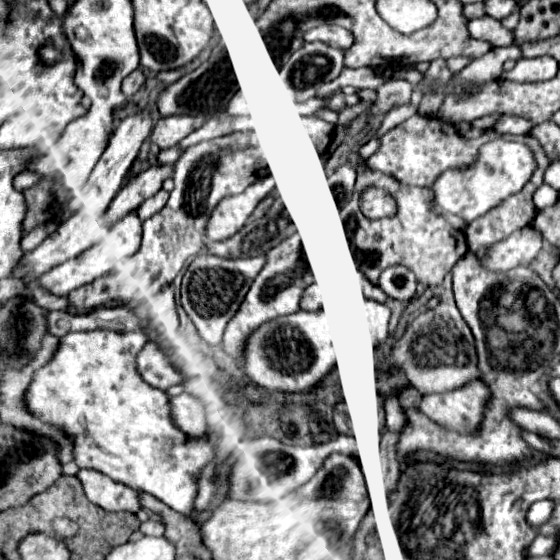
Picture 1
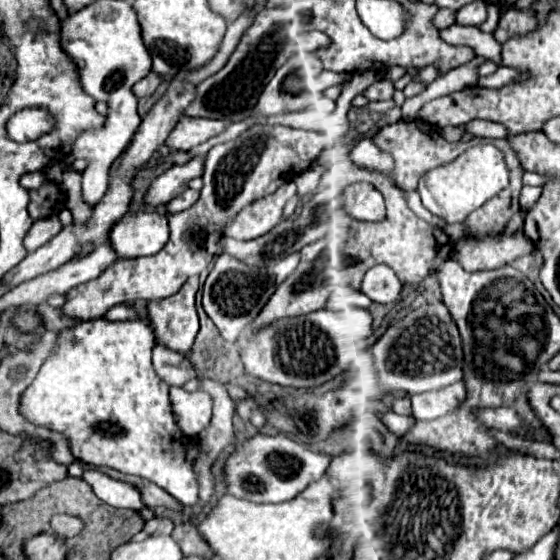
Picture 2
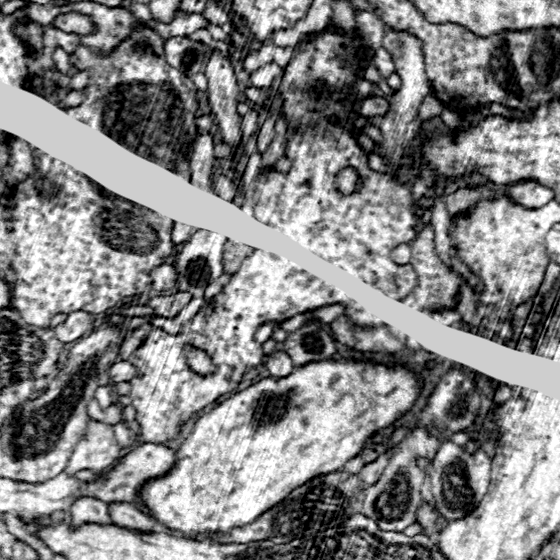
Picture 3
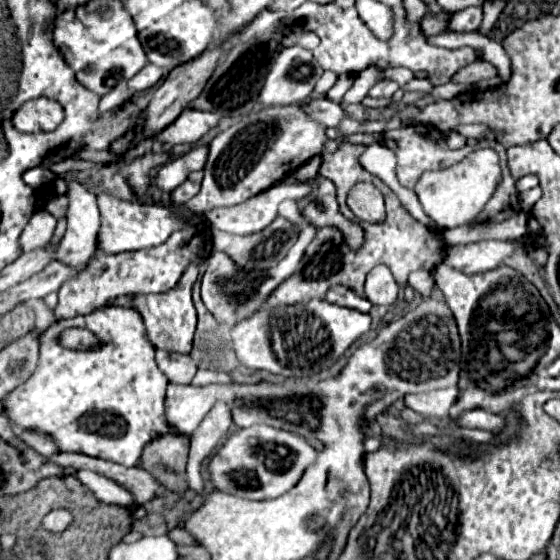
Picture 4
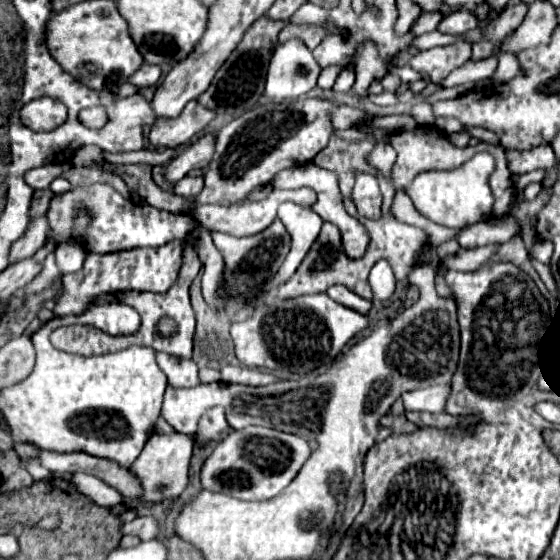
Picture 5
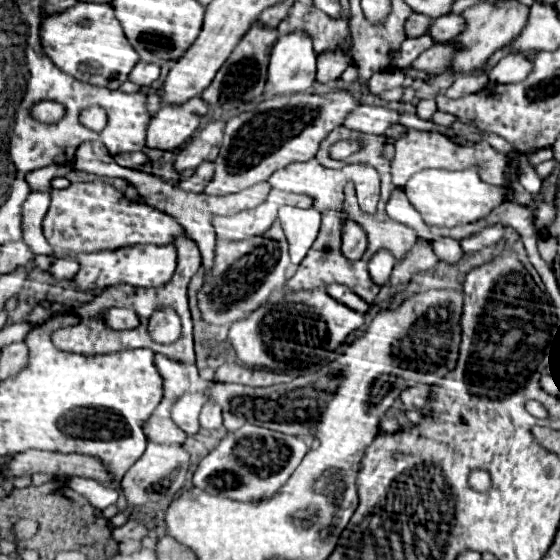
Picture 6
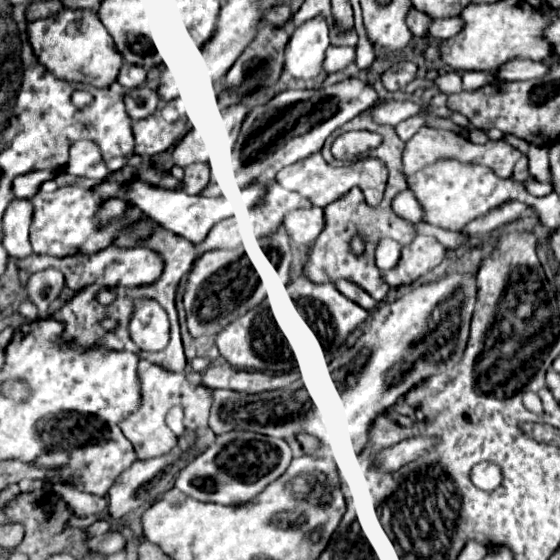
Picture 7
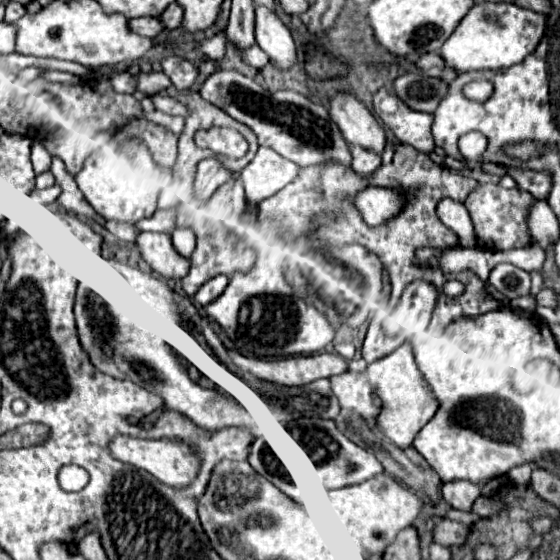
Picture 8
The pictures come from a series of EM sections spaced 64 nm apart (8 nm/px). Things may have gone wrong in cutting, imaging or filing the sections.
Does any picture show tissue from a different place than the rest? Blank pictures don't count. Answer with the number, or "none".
3

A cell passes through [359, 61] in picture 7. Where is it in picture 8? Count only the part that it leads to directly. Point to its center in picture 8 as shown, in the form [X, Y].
[214, 49]

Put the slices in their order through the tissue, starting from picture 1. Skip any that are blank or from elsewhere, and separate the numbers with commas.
1, 2, 4, 5, 6, 7, 8

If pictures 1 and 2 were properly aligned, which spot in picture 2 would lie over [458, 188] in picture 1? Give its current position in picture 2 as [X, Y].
[445, 193]

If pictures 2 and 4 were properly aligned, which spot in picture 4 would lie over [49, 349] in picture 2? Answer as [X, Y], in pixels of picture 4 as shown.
[48, 344]

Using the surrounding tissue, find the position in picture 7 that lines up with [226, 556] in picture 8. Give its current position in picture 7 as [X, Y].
[312, 554]

